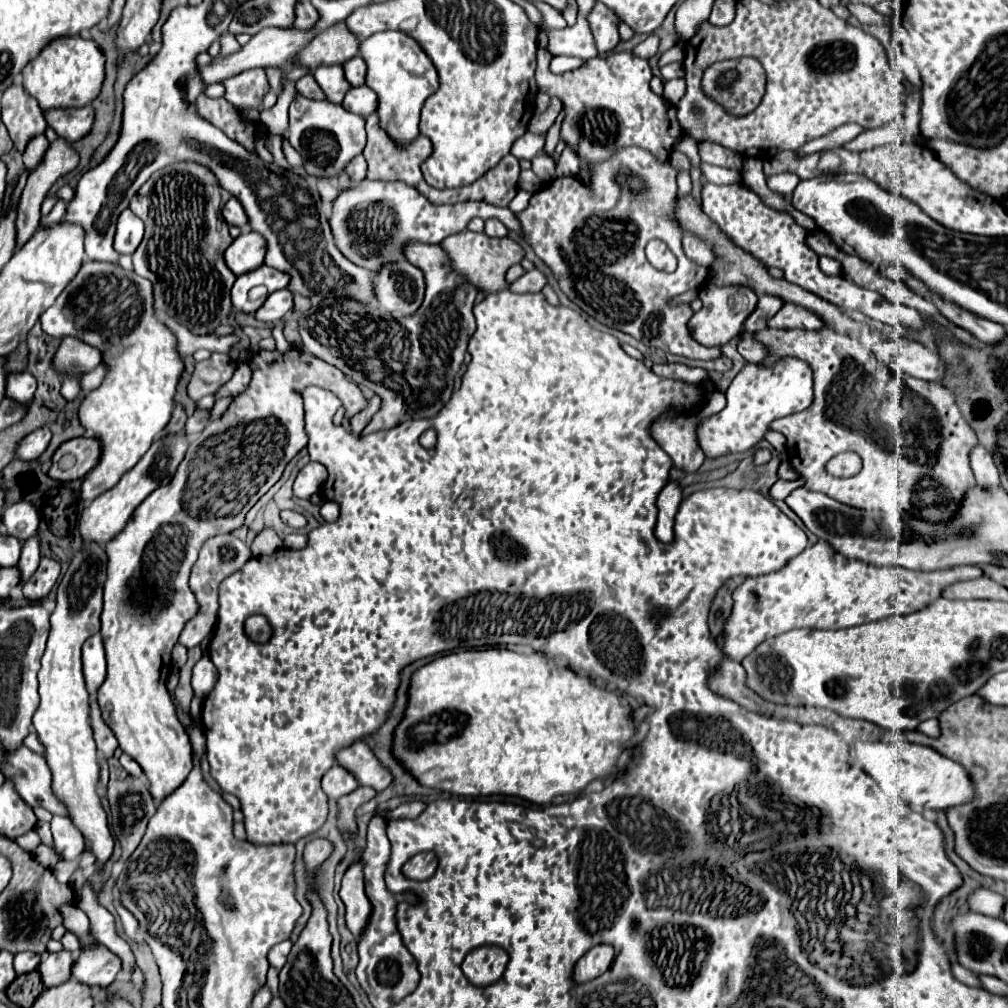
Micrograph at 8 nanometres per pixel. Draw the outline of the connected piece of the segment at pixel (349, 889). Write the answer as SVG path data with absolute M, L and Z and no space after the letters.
M358 861L346 871L339 891L339 896L344 901L344 905L346 905L348 929L356 937L360 937L360 931L364 931L362 925L366 925L368 915L370 915L370 903L368 903L368 897L365 894L362 867L364 867L364 863Z

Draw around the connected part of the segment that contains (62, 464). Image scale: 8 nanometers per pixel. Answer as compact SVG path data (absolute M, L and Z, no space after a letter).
M76 437L62 443L54 457L50 477L56 481L82 479L100 461L100 441L94 437Z

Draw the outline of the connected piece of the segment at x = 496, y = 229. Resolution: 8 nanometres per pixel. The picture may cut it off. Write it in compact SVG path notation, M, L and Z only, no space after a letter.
M488 219L484 233L486 233L488 237L498 237L498 239L500 239L500 237L506 237L508 229L506 229L498 219Z

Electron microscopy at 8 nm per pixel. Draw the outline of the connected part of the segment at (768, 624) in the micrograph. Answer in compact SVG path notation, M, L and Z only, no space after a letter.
M818 541L812 547L806 547L800 555L794 557L784 569L768 573L768 575L758 575L758 577L746 577L742 585L734 589L734 607L732 615L724 625L724 651L728 657L742 661L748 653L754 651L758 643L764 639L776 637L784 631L796 629L796 627L808 627L808 629L842 629L842 627L854 627L860 623L872 623L890 615L908 615L914 611L924 609L926 605L934 603L940 593L944 591L944 585L952 585L956 581L964 579L974 579L984 575L980 567L950 567L946 571L912 571L904 569L900 565L884 565L876 567L870 563L862 563L856 559L844 559L844 555L836 553L826 541Z

